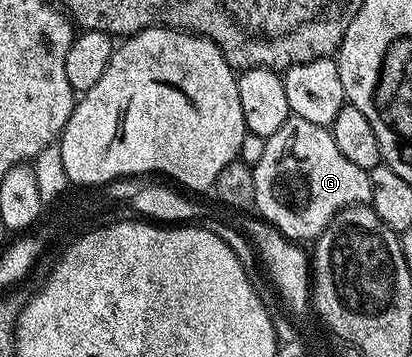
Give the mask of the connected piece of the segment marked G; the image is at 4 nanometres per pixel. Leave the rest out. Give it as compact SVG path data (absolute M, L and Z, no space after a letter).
M294 116L285 120L273 136L266 138L265 152L253 167L255 172L255 210L258 217L277 227L290 240L308 238L314 240L346 206L362 206L371 201L371 175L365 168L357 168L337 148L330 129L326 126L309 124Z

